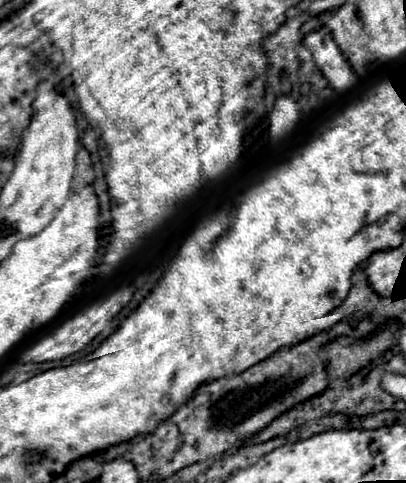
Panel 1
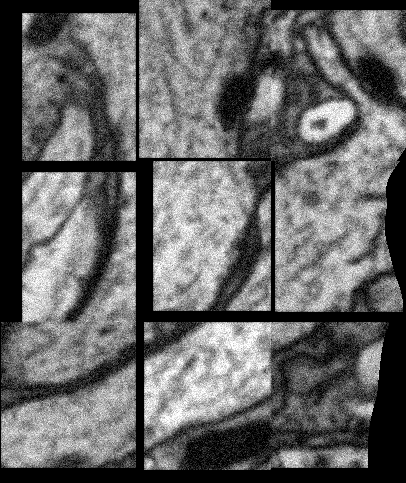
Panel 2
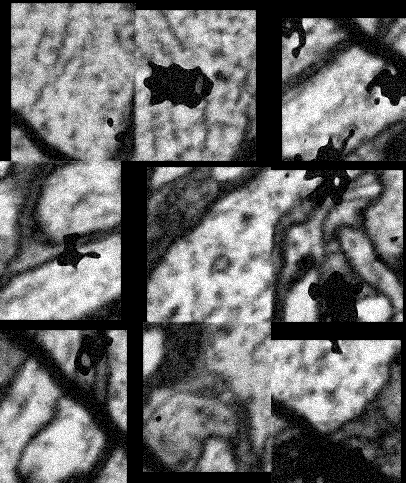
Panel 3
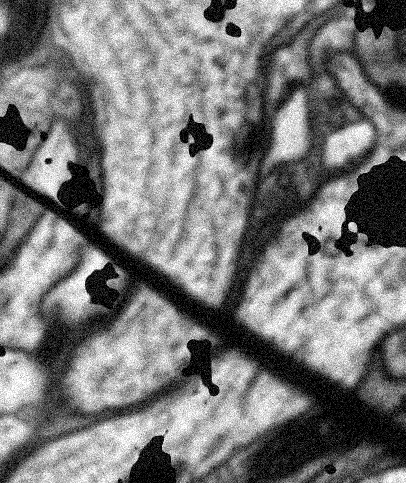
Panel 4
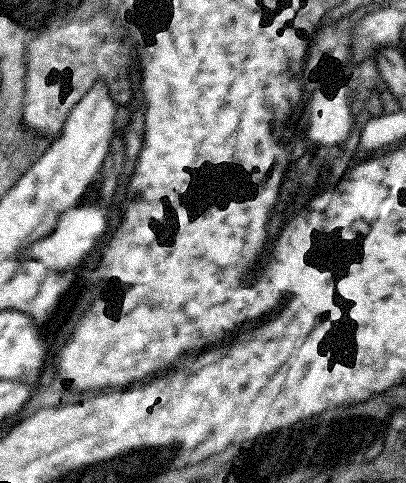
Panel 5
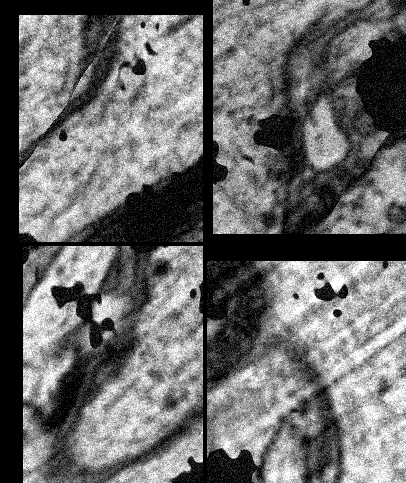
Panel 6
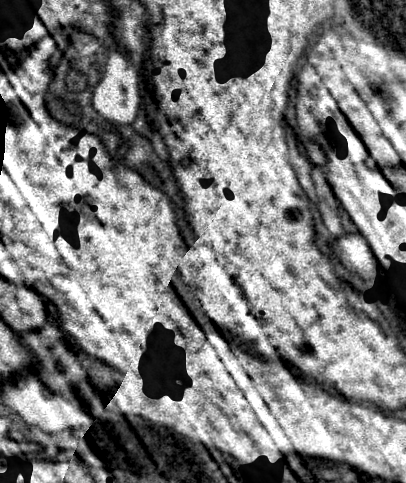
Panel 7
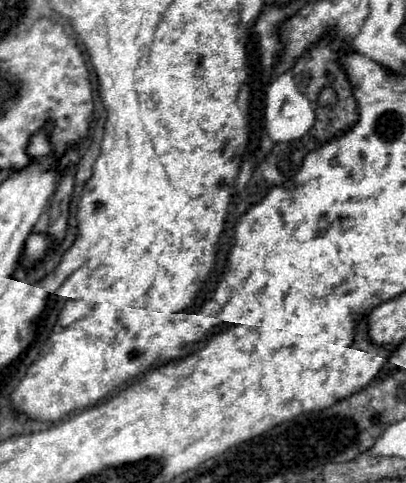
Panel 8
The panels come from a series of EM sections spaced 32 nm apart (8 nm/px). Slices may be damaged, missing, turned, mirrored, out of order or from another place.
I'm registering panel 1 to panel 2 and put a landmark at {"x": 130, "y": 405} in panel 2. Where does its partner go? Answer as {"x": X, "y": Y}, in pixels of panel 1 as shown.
{"x": 152, "y": 368}

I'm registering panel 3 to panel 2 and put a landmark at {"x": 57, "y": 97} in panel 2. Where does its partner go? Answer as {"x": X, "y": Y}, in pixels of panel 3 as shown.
{"x": 196, "y": 429}

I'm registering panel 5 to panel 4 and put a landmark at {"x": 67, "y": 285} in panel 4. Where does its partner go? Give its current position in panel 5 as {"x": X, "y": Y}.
{"x": 43, "y": 244}

